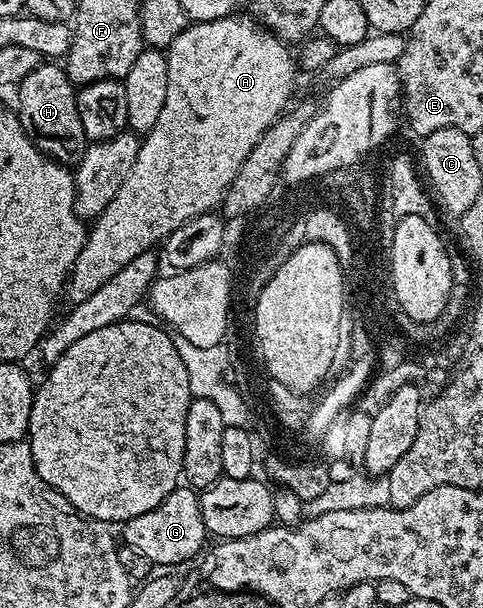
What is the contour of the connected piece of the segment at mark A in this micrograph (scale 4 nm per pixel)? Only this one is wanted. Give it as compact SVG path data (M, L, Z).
M237 17L216 18L210 22L193 22L186 25L185 30L179 32L179 36L175 36L173 43L167 48L165 56L167 60L167 100L163 100L163 108L159 111L159 120L155 120L155 128L151 128L148 134L144 135L139 148L139 156L135 160L135 168L131 168L131 172L127 172L127 180L123 180L119 192L115 192L115 200L111 200L111 204L107 204L107 208L103 208L101 215L88 229L85 244L73 262L73 269L69 272L67 298L70 298L70 303L87 300L87 296L91 296L91 292L103 288L103 284L107 284L107 280L111 280L111 276L118 274L124 266L131 264L131 260L135 260L135 256L160 247L165 237L171 232L175 232L175 228L187 224L187 220L198 218L200 214L216 211L224 203L225 194L235 180L239 168L243 168L243 160L247 160L247 156L251 156L251 148L255 148L255 144L259 144L263 132L267 132L267 128L272 122L276 122L282 114L286 113L287 107L290 105L289 97L293 94L293 81L296 80L297 74L299 75L294 51L277 35L270 34L268 30L255 24L252 17Z

